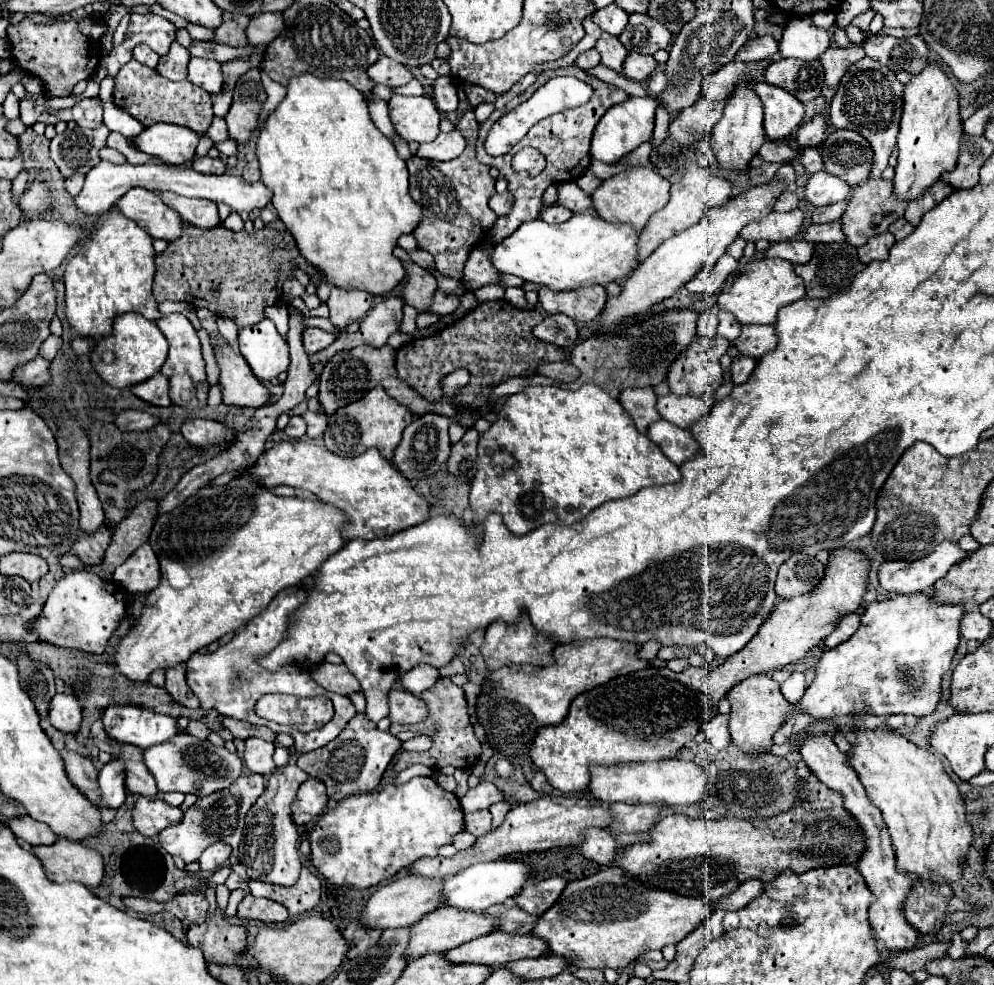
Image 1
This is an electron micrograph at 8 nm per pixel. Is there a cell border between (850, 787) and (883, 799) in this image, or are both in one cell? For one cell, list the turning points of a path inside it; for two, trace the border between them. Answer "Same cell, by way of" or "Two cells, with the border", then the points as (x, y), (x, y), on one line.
Two cells, with the border (845, 755), (847, 764), (858, 774), (868, 799), (882, 812), (882, 817), (890, 832), (892, 847), (896, 854), (896, 867), (898, 871), (910, 874)

